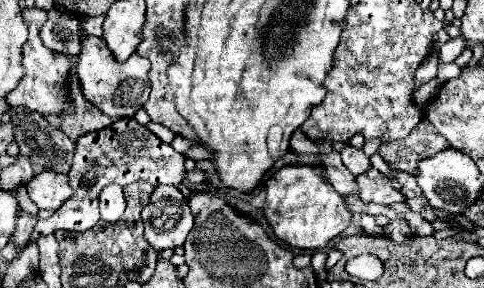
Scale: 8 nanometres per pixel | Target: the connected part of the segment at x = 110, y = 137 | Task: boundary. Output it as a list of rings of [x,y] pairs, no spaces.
[[[117,120],[109,128],[99,132],[85,134],[77,140],[77,150],[73,158],[73,166],[69,170],[69,184],[73,188],[71,200],[63,204],[55,214],[47,220],[39,220],[31,232],[27,244],[37,242],[41,236],[55,234],[57,230],[75,230],[85,232],[97,224],[97,196],[99,192],[115,182],[119,186],[127,186],[133,182],[151,182],[153,186],[159,184],[179,184],[185,176],[185,158],[183,154],[175,152],[169,144],[163,144],[155,134],[151,134],[145,126],[131,120]]]

